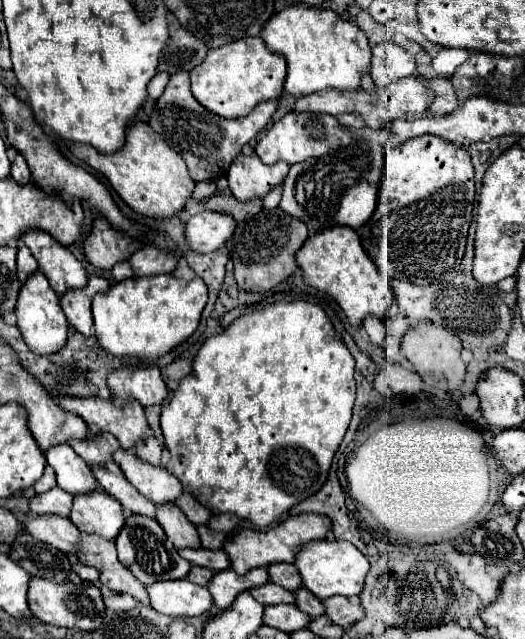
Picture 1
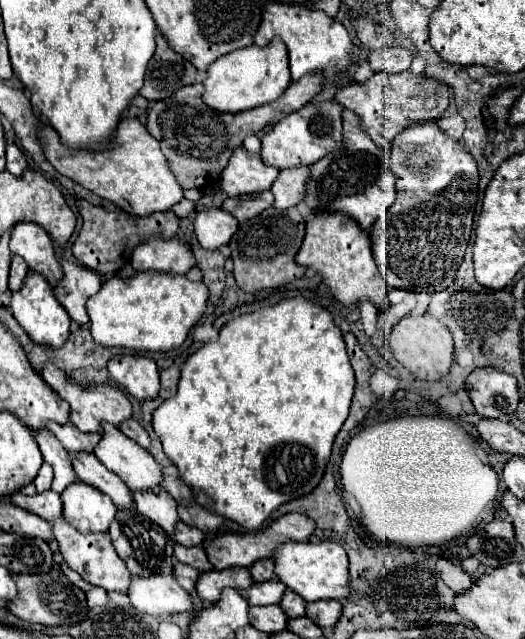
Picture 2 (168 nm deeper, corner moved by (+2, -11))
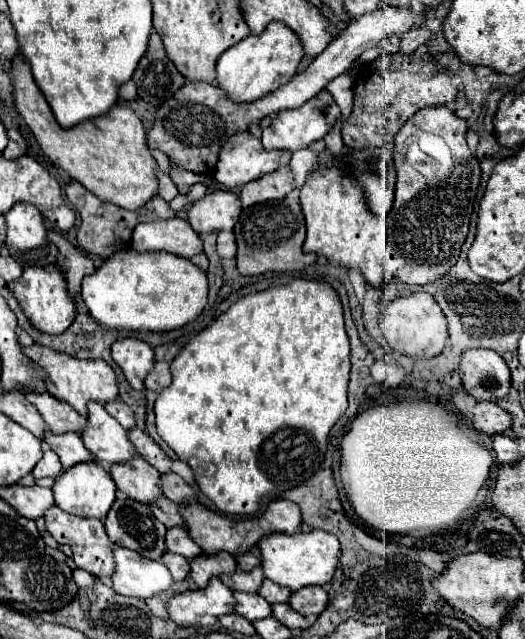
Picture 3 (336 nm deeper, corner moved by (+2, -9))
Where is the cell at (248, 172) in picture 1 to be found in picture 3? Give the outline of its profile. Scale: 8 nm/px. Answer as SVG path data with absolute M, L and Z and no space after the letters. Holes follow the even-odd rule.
M250 132L234 134L230 142L222 148L214 178L228 190L240 188L252 180L258 180L266 174L272 174L278 168L284 168L290 160L290 154L266 152L258 138Z

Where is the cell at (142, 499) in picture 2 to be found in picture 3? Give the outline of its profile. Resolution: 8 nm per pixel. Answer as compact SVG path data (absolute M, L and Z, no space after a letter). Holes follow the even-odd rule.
M138 456L138 462L118 464L110 468L110 476L116 482L116 486L128 494L128 498L142 502L146 506L152 506L158 502L158 498L164 496L160 486L160 474L150 466L144 458Z

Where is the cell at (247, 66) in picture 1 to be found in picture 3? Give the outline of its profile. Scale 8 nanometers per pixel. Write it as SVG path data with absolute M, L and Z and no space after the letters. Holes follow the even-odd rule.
M272 22L262 34L248 36L236 46L228 48L216 64L218 88L226 92L232 102L254 102L286 84L298 70L302 60L302 46L298 36L280 22Z

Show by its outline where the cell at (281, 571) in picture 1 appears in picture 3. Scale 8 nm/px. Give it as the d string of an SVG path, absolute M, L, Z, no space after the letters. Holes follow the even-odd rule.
M252 548L252 552L242 554L240 558L236 558L236 562L238 562L238 566L240 566L242 572L250 572L252 568L262 566L262 554L260 554L258 548Z

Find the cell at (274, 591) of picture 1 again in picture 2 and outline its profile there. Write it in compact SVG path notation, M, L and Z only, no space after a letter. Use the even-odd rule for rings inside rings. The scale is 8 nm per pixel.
M266 580L262 584L254 582L252 588L246 590L238 590L250 606L266 606L266 604L278 604L282 598L282 592L286 590L286 584L282 584L280 580Z

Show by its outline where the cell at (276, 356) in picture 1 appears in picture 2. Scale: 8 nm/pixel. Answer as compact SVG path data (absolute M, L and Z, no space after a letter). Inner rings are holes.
M296 296L296 298L286 298L272 306L266 306L256 312L242 314L238 318L228 320L222 326L216 342L206 342L200 350L196 350L192 356L188 356L188 360L182 364L182 374L178 380L176 396L164 400L154 410L154 432L160 438L166 456L178 466L180 478L190 486L190 490L194 492L194 500L200 506L204 506L206 510L210 510L214 514L220 514L224 518L238 522L246 530L258 530L264 524L264 520L280 504L300 498L318 486L318 482L322 480L322 474L324 474L324 466L332 452L332 442L334 442L338 430L342 428L344 420L348 418L352 394L354 394L354 370L350 366L340 328L334 324L334 318L326 308L306 300L302 296Z

